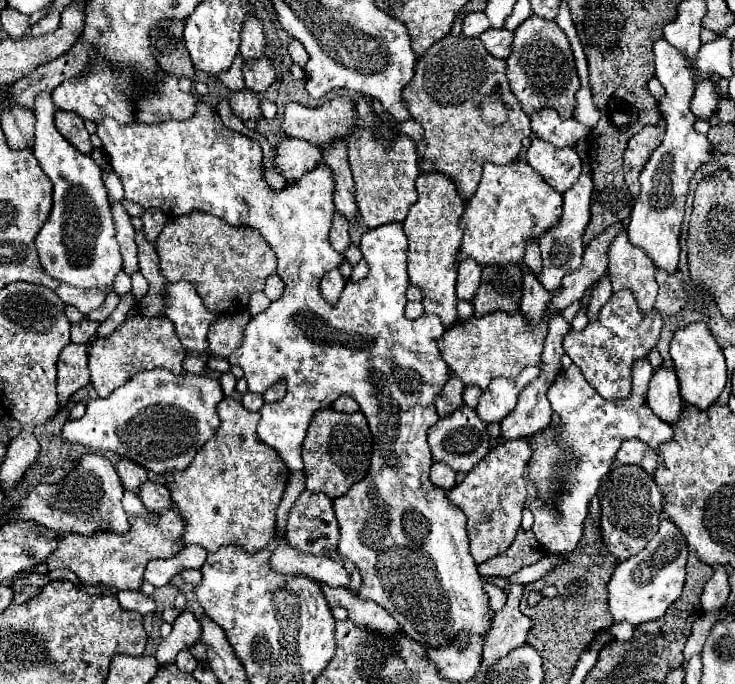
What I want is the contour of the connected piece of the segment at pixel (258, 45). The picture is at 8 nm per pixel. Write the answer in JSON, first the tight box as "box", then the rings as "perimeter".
{"box":[240,13,268,59],"perimeter":[[[248,13],[248,17],[244,19],[244,35],[240,43],[242,57],[254,59],[256,55],[262,55],[268,49],[266,43],[268,41],[264,39],[264,33],[262,33],[262,21],[254,13]]]}

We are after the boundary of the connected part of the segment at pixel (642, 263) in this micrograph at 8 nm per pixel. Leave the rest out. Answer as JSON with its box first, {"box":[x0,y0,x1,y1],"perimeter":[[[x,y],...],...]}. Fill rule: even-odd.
{"box":[608,229,658,315],"perimeter":[[[622,229],[620,235],[612,241],[608,249],[608,261],[612,291],[628,289],[636,297],[636,303],[644,315],[652,311],[658,291],[658,285],[654,281],[656,267],[642,249],[628,243],[626,229]]]}

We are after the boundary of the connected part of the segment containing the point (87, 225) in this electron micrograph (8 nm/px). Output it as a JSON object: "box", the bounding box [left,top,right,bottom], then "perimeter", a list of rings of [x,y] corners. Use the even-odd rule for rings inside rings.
{"box":[34,93,122,289],"perimeter":[[[50,93],[36,97],[36,141],[34,155],[42,171],[54,185],[52,211],[40,233],[36,235],[36,249],[42,269],[56,281],[82,289],[110,289],[116,275],[122,271],[120,245],[110,213],[108,191],[100,167],[90,155],[76,151],[54,127],[54,103]]]}

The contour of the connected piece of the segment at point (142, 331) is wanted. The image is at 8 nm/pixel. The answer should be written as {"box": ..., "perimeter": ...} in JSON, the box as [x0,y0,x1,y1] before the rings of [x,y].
{"box":[88,315,184,397],"perimeter":[[[136,315],[134,319],[126,319],[120,327],[120,333],[112,333],[104,339],[96,339],[90,347],[88,353],[88,369],[90,369],[90,383],[94,385],[96,393],[100,397],[110,395],[116,387],[124,385],[134,373],[144,371],[144,369],[156,369],[156,367],[164,367],[176,375],[182,373],[182,361],[184,361],[184,347],[172,327],[172,321],[168,321],[166,317],[144,317],[144,315]]]}

